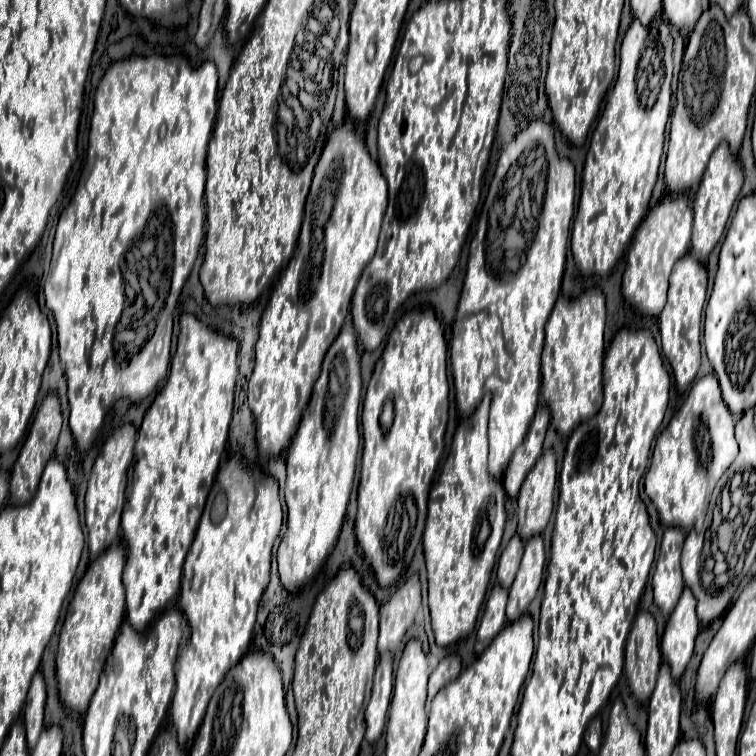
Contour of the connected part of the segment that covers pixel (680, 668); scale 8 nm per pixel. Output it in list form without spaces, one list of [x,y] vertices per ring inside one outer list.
[[[685,587],[677,607],[673,609],[665,625],[665,633],[661,639],[661,653],[671,667],[671,675],[675,677],[675,681],[679,681],[679,677],[685,671],[685,665],[693,655],[697,633],[699,633],[699,621],[695,615],[695,597],[691,589]]]

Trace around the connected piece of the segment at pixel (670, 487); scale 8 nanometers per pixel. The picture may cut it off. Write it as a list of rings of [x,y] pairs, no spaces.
[[[715,373],[701,377],[691,387],[681,409],[659,433],[645,475],[645,493],[657,507],[663,525],[675,525],[687,531],[697,523],[697,517],[707,511],[715,483],[737,457],[733,425],[735,419],[723,403]]]

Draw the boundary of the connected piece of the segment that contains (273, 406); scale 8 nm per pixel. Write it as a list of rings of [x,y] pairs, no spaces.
[[[345,121],[335,127],[317,161],[309,197],[305,203],[305,217],[299,241],[291,261],[275,283],[271,299],[261,315],[259,341],[255,345],[255,369],[249,379],[249,407],[257,425],[257,445],[261,461],[269,455],[279,455],[295,435],[301,413],[311,397],[313,383],[319,377],[323,357],[335,341],[345,315],[349,313],[355,285],[377,249],[377,237],[387,207],[387,181],[379,165],[371,159],[361,135],[355,133],[353,123]]]

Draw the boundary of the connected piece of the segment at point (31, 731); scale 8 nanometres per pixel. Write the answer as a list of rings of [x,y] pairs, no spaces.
[[[37,669],[37,673],[33,675],[33,681],[31,681],[27,701],[25,701],[25,711],[23,711],[29,749],[35,747],[39,733],[43,731],[43,709],[45,709],[45,701],[47,701],[45,689],[47,687],[45,687],[45,681],[43,681],[43,673],[41,673],[41,669]]]

